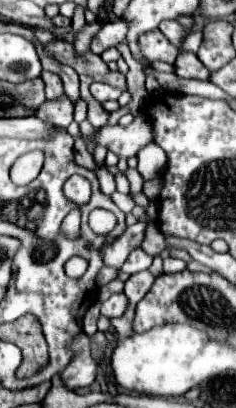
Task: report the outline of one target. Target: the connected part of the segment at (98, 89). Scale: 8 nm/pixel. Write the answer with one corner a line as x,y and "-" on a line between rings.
94,83
90,85
90,93
96,101
104,103
104,101
116,101
122,95
124,89
116,87
116,85
108,85
108,83

